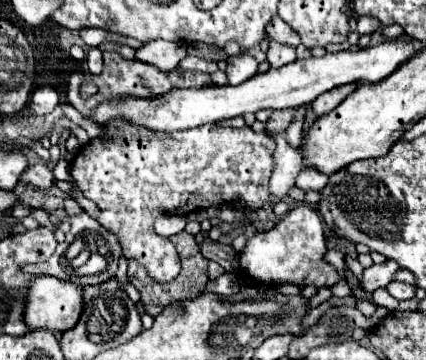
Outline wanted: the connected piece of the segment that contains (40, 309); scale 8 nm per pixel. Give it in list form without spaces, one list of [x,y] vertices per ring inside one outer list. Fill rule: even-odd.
[[[38,277],[30,283],[28,287],[28,305],[26,305],[26,325],[30,329],[50,329],[50,331],[68,331],[74,329],[80,313],[82,313],[82,287],[70,283],[70,281],[60,281],[54,277]]]

